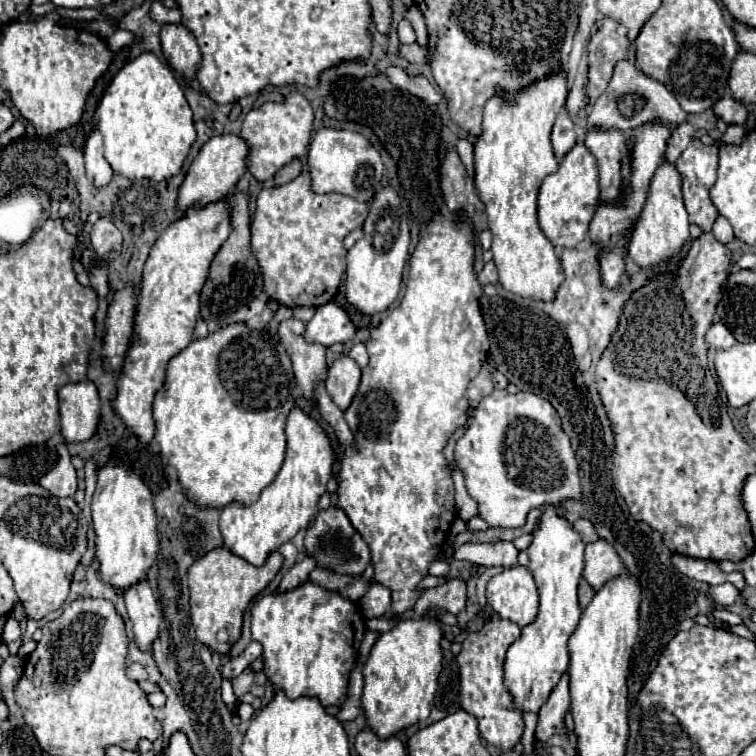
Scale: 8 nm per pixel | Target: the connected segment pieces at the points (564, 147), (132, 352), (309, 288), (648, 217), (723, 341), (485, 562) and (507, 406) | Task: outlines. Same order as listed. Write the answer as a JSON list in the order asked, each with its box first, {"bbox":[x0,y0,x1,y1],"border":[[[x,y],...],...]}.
[{"bbox":[552,110,576,160],"border":[[[562,110],[552,128],[552,146],[554,146],[556,160],[562,160],[562,156],[576,144],[576,134],[572,128],[574,128],[574,124],[572,124],[570,116],[566,114],[566,110]]]},{"bbox":[112,200,230,442],"border":[[[224,200],[212,202],[204,208],[190,208],[186,216],[178,218],[160,234],[144,264],[134,338],[118,376],[118,396],[112,402],[116,414],[140,438],[140,442],[150,442],[154,438],[154,394],[164,386],[170,358],[180,354],[192,342],[194,324],[200,312],[200,290],[214,254],[228,238],[230,230],[228,206]]]},{"bbox":[252,170,368,308],"border":[[[308,170],[280,188],[264,188],[256,200],[256,212],[252,218],[252,252],[264,270],[264,292],[272,300],[290,308],[322,306],[332,302],[338,294],[342,272],[346,268],[346,250],[342,248],[342,240],[348,232],[362,226],[366,214],[368,204],[346,194],[314,194]]]},{"bbox":[628,162,690,268],"border":[[[662,162],[652,178],[650,192],[646,206],[640,214],[638,224],[630,232],[630,242],[628,242],[628,258],[638,266],[638,268],[654,268],[658,264],[674,260],[684,244],[690,240],[688,234],[688,212],[682,202],[682,192],[680,192],[680,174],[676,172],[674,164]]]},{"bbox":[706,324,736,350],"border":[[[712,324],[712,328],[708,330],[706,334],[706,344],[712,348],[712,350],[730,350],[730,346],[736,344],[736,338],[732,336],[732,332],[724,326],[724,324]]]},{"bbox":[444,542,518,568],"border":[[[492,542],[492,544],[464,544],[460,546],[452,556],[444,556],[444,562],[454,562],[454,560],[468,560],[478,566],[502,566],[510,568],[516,564],[518,550],[512,542]]]},{"bbox":[454,390,580,528],"border":[[[494,390],[490,396],[486,396],[474,410],[472,424],[456,442],[454,460],[464,474],[468,494],[478,502],[478,514],[490,526],[518,528],[526,522],[526,514],[532,508],[538,508],[548,502],[580,498],[578,462],[570,446],[570,440],[562,430],[560,416],[550,402],[530,392],[508,394],[506,390]]]}]

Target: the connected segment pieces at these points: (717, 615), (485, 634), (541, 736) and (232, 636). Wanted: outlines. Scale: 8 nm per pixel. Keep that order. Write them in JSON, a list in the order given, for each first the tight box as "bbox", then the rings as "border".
[{"bbox":[712,608,743,625],"border":[[[714,608],[712,615],[715,619],[719,619],[729,625],[740,625],[743,623],[743,619],[738,614],[735,614],[729,610]]]},{"bbox":[456,618,524,750],"border":[[[492,618],[492,622],[484,624],[482,630],[468,634],[462,642],[462,652],[456,656],[460,668],[460,706],[474,714],[478,720],[480,736],[498,748],[512,750],[524,732],[522,710],[516,708],[514,696],[504,686],[504,658],[508,648],[520,638],[520,628],[502,618]]]},{"bbox":[534,674,570,742],"border":[[[564,674],[558,682],[558,686],[552,690],[550,698],[538,712],[538,724],[534,738],[536,742],[546,742],[550,736],[556,732],[566,732],[564,728],[564,714],[570,706],[570,696],[568,696],[568,674]]]},{"bbox":[188,546,284,654],"border":[[[226,546],[214,548],[188,570],[190,586],[190,618],[196,628],[196,638],[218,654],[226,654],[230,646],[240,638],[242,614],[250,600],[266,588],[266,584],[278,574],[284,556],[276,550],[266,558],[266,564],[256,568],[240,556],[232,554]]]}]

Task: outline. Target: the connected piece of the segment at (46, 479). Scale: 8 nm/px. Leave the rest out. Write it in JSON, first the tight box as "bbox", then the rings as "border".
{"bbox":[40,452,76,498],"border":[[[62,452],[58,464],[40,478],[40,486],[58,498],[74,496],[76,482],[76,468],[70,464],[70,454],[66,452]]]}

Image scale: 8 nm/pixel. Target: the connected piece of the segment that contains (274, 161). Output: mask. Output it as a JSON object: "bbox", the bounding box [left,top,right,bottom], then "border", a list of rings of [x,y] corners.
{"bbox":[238,92,314,182],"border":[[[298,92],[286,96],[286,102],[282,104],[266,102],[258,110],[250,110],[238,134],[248,144],[248,158],[246,158],[248,172],[258,182],[266,182],[294,158],[304,158],[312,138],[312,120],[314,114],[310,102]]]}

